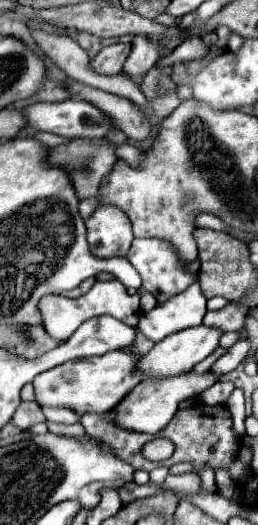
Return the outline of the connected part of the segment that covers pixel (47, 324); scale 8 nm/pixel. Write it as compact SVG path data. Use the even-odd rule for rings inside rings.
M117 279L113 281L97 281L89 293L77 297L77 299L69 299L69 297L59 297L59 295L49 295L49 297L43 297L39 301L39 309L41 309L41 315L43 315L43 327L45 331L49 331L49 335L57 341L67 341L81 323L85 323L87 319L93 319L93 317L101 317L101 315L111 315L131 327L137 325L139 321L139 315L141 315L141 309L139 309L139 295L129 295L125 285Z

